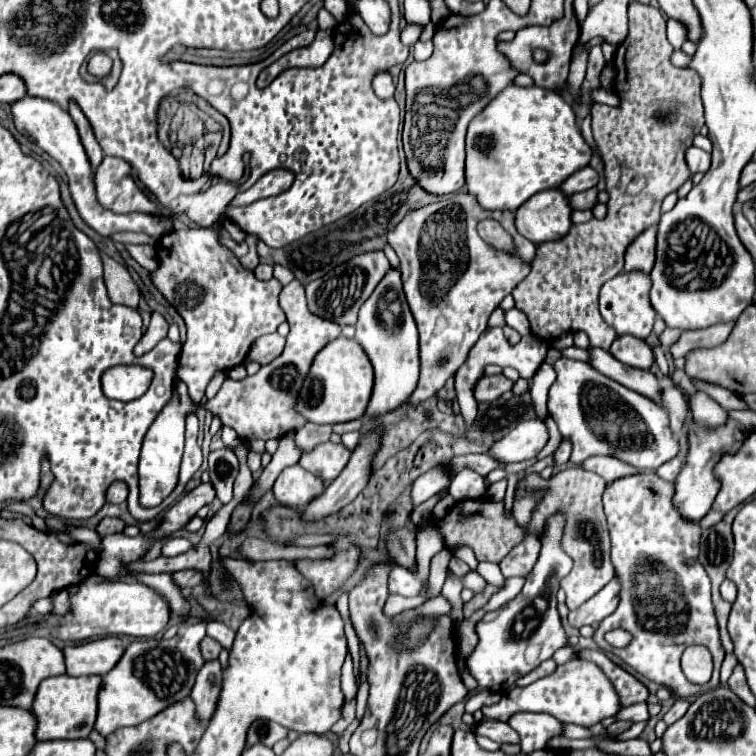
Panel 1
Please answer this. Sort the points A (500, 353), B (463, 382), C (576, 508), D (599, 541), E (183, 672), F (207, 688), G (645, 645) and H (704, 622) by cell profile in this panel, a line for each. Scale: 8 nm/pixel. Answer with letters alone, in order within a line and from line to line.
A B
C D
E
F
G H

